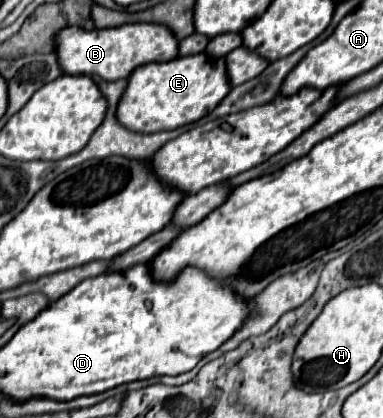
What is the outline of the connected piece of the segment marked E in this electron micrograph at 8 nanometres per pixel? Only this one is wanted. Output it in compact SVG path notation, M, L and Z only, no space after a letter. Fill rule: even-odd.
M206 53L176 57L166 63L148 63L130 75L116 115L124 127L136 133L170 131L206 117L220 105L220 99L224 99L230 89L226 61L212 59Z

